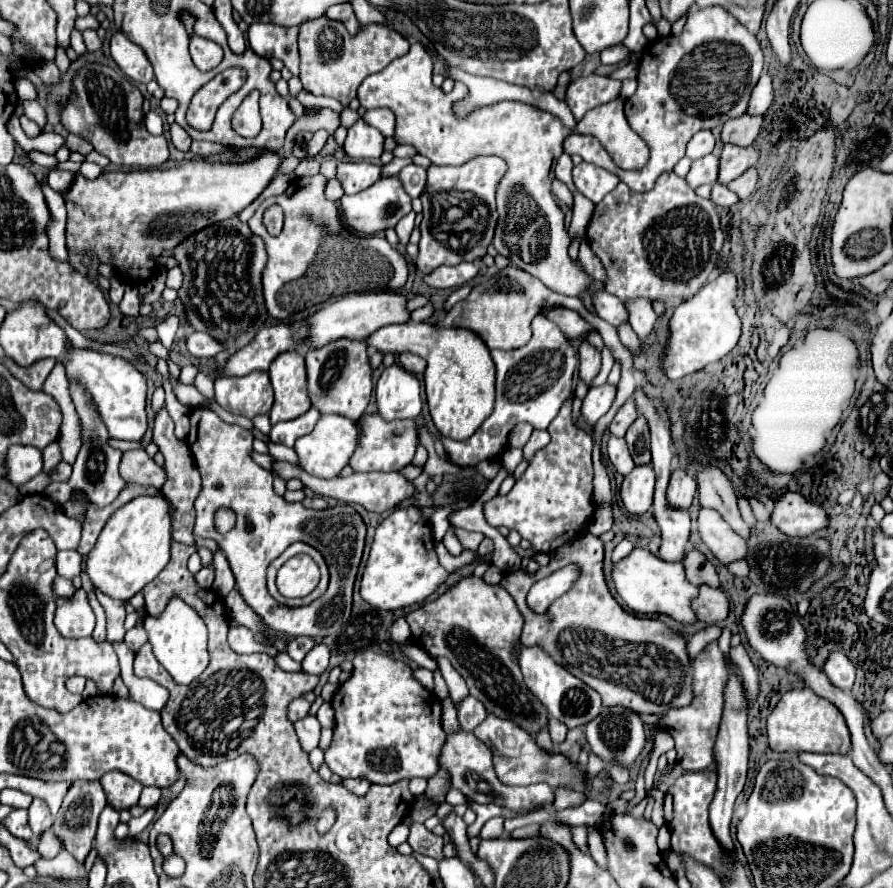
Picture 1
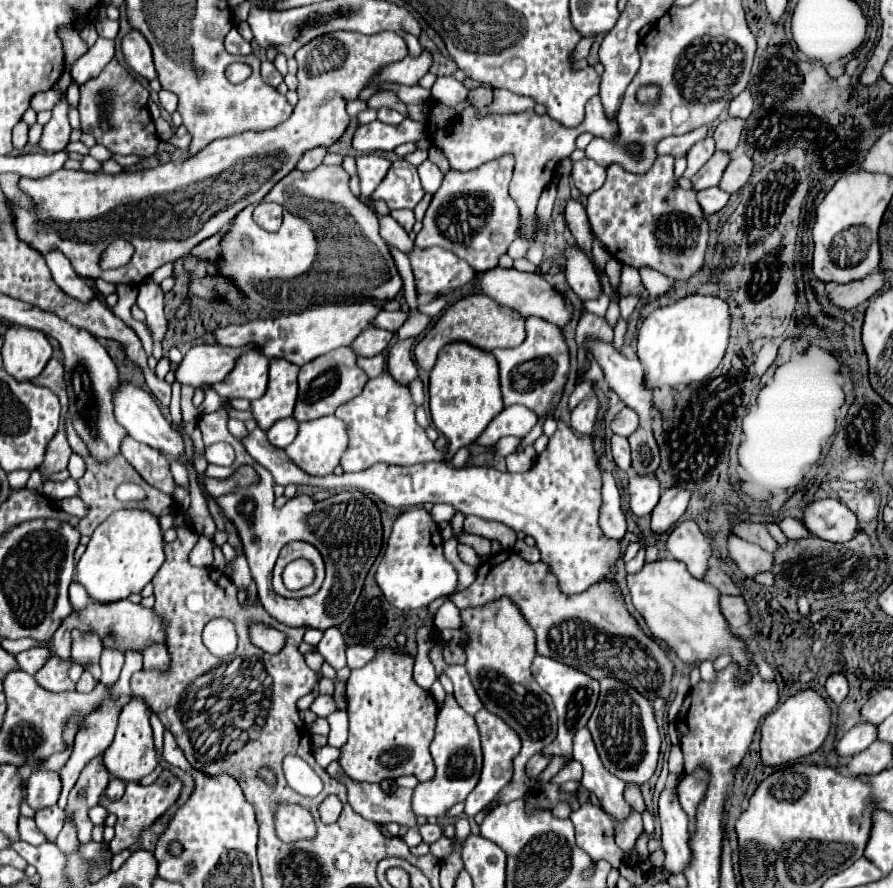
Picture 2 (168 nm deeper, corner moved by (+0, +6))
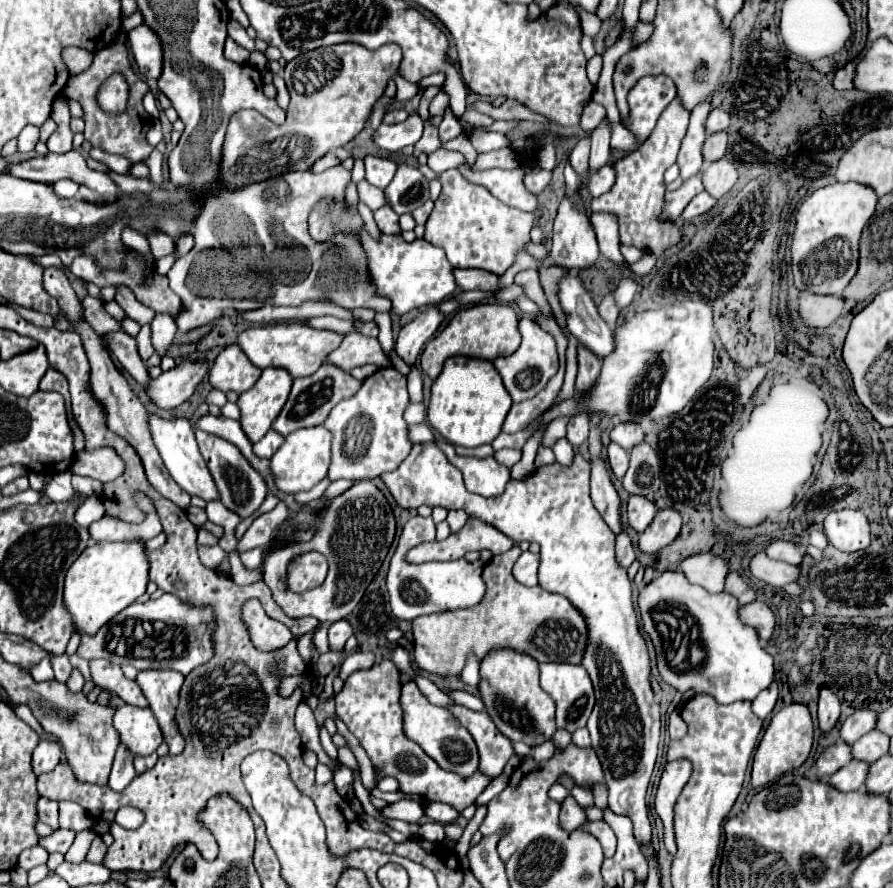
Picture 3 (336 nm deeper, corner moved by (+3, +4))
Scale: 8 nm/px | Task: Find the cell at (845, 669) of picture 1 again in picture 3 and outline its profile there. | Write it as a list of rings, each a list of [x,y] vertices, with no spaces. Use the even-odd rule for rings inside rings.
[[[830,689],[820,691],[820,701],[818,701],[818,727],[822,733],[828,733],[840,717],[840,701]]]

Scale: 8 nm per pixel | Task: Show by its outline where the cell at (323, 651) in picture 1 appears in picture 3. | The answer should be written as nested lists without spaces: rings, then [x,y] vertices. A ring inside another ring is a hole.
[[[340,619],[340,621],[332,623],[332,625],[328,627],[330,649],[332,649],[332,651],[340,651],[352,633],[354,633],[354,631],[352,631],[352,625],[350,625],[348,619]]]

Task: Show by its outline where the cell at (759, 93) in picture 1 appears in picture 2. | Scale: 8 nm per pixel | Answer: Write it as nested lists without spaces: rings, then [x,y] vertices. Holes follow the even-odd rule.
[[[745,89],[735,101],[731,101],[731,105],[729,105],[729,115],[747,119],[747,117],[751,115],[751,111],[753,111],[753,103],[755,103],[755,99],[753,99],[751,89]]]

